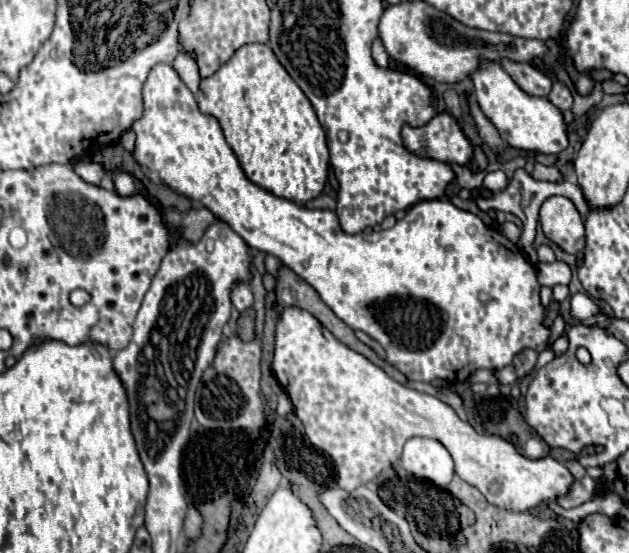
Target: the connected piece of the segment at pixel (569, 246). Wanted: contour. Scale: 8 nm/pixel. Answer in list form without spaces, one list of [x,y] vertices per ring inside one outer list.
[[[548,198],[540,208],[540,226],[546,238],[564,252],[578,254],[584,248],[584,222],[568,198]]]

